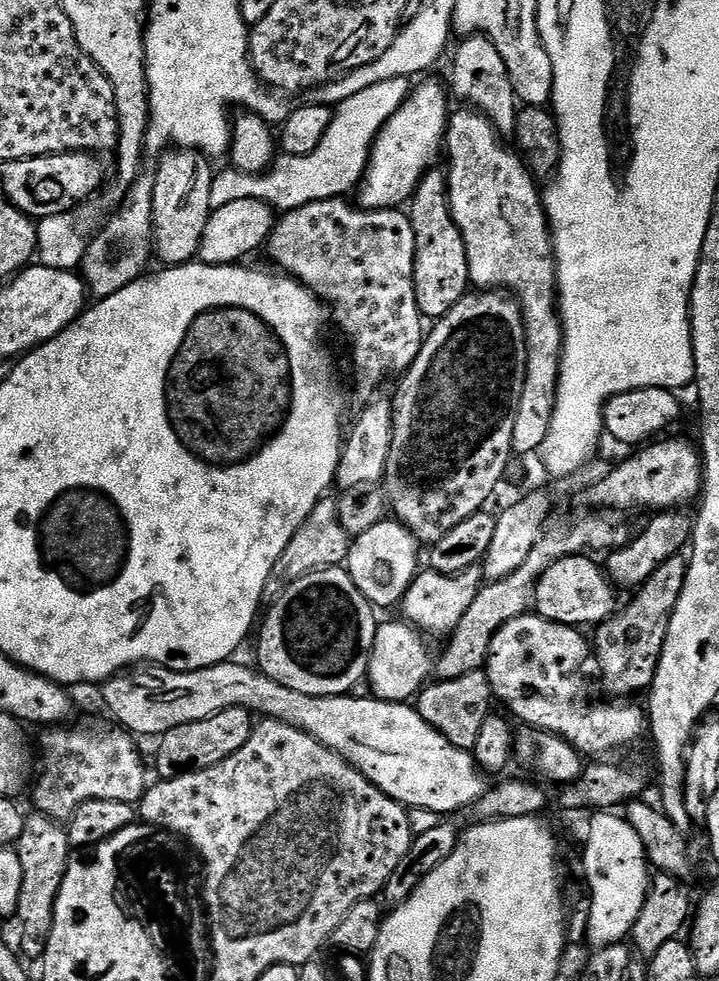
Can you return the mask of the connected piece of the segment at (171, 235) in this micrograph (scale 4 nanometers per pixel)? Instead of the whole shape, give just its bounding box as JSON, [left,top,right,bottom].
[152,149,215,266]

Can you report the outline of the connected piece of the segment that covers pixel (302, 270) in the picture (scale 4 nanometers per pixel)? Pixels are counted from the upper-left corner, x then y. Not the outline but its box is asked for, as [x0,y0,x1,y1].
[266,198,426,397]

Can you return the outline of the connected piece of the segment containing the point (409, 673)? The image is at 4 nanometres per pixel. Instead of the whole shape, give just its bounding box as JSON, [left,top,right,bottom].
[366,618,434,704]

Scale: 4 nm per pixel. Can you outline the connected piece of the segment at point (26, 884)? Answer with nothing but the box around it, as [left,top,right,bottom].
[15,814,74,961]

